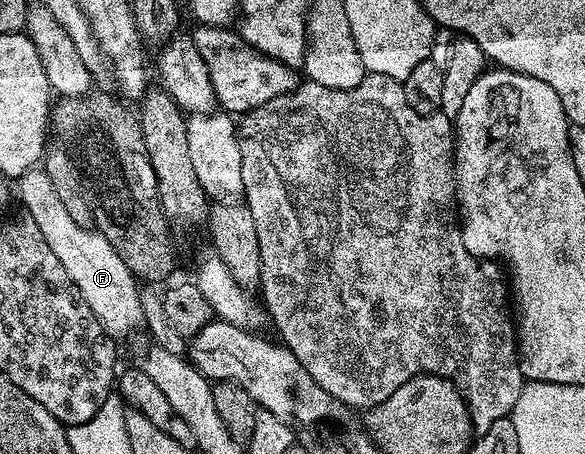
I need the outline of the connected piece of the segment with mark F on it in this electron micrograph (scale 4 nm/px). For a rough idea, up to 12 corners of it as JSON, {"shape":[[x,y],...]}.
{"shape":[[35,166],[16,196],[108,335],[142,328],[136,278]]}

